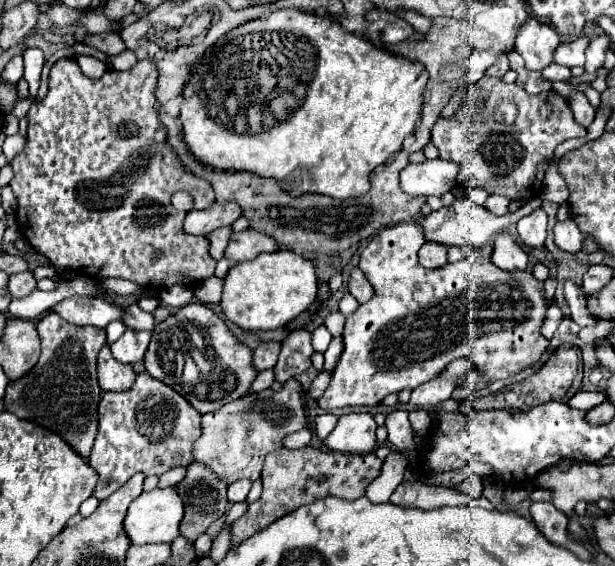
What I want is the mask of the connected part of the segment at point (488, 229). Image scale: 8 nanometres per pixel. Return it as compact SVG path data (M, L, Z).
M453 188L451 192L457 194L457 200L453 206L449 208L441 208L437 212L431 212L427 216L419 216L415 220L417 226L421 226L423 236L427 242L437 242L437 244L445 244L445 246L471 246L471 248L483 248L487 244L487 240L495 238L503 228L517 224L523 216L527 216L533 208L537 208L539 204L531 204L525 202L517 212L509 212L507 216L495 216L491 212L487 212L483 206L477 206L471 198L467 198L465 194L461 194L457 188Z

